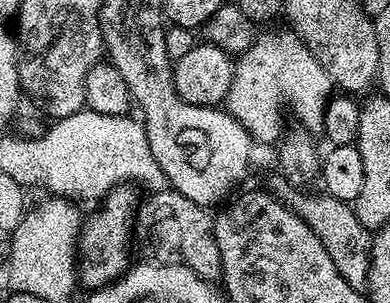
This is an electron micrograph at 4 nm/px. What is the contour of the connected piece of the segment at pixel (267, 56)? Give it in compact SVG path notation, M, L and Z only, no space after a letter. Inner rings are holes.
M295 31L257 35L255 42L235 61L226 101L226 111L248 131L253 141L275 145L281 139L284 107L287 106L305 129L320 130L324 111L334 95L334 85L326 70L312 57Z

